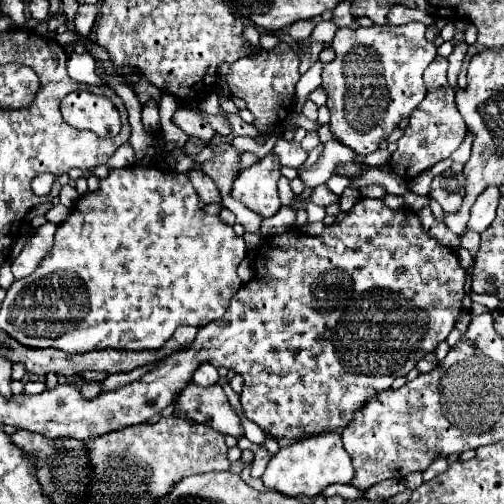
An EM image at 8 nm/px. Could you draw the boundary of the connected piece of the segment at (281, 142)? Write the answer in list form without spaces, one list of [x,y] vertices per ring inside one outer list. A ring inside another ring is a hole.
[[[279,138],[271,150],[277,158],[281,166],[291,166],[291,168],[299,168],[305,160],[307,160],[307,152],[301,148],[301,144],[297,142],[287,142],[285,138]]]

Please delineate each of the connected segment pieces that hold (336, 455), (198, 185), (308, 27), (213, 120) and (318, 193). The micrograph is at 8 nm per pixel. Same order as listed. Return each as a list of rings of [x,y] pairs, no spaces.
[[[325,432],[317,436],[309,436],[297,440],[285,448],[281,448],[267,464],[261,480],[265,488],[277,490],[285,496],[307,496],[313,498],[321,494],[331,484],[347,484],[353,478],[351,458],[341,444],[341,436],[337,432]]]
[[[189,170],[187,176],[189,176],[189,180],[193,182],[199,198],[201,198],[205,204],[221,202],[221,192],[219,192],[219,188],[215,186],[215,182],[213,182],[207,174],[203,174],[201,170]]]
[[[297,22],[297,24],[293,24],[291,26],[291,36],[293,36],[295,44],[297,46],[303,46],[303,42],[299,42],[299,40],[309,40],[311,30],[313,30],[313,24],[311,22]]]
[[[203,114],[207,118],[207,122],[213,126],[213,130],[221,136],[227,136],[231,134],[231,126],[229,126],[229,120],[223,116],[223,114],[217,114],[217,116],[211,116],[211,114]]]
[[[321,184],[321,186],[313,188],[309,200],[311,200],[313,204],[319,204],[319,206],[329,206],[329,204],[333,204],[333,202],[339,202],[339,196],[335,196],[335,194],[327,188],[327,184]]]

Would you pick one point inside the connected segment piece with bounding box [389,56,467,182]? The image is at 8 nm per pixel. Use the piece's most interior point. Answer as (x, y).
(435, 129)

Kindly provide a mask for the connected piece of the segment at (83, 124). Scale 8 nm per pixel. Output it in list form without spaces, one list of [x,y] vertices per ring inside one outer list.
[[[71,92],[61,102],[65,122],[79,130],[91,130],[101,138],[113,138],[121,130],[120,115],[115,104],[105,96],[91,92]]]

